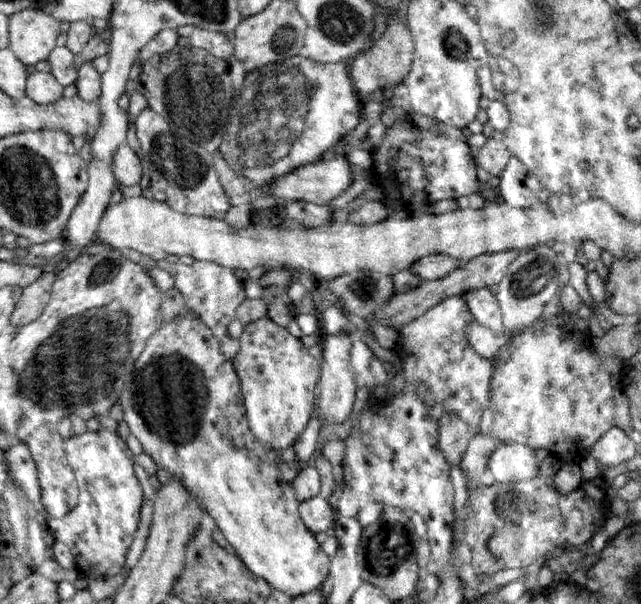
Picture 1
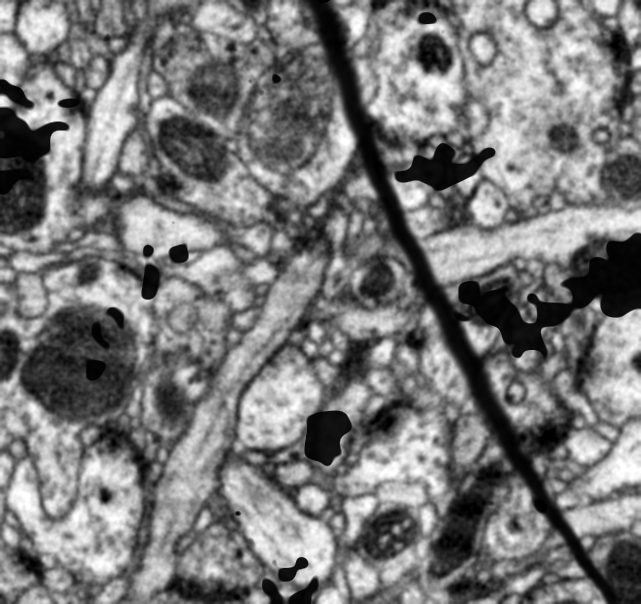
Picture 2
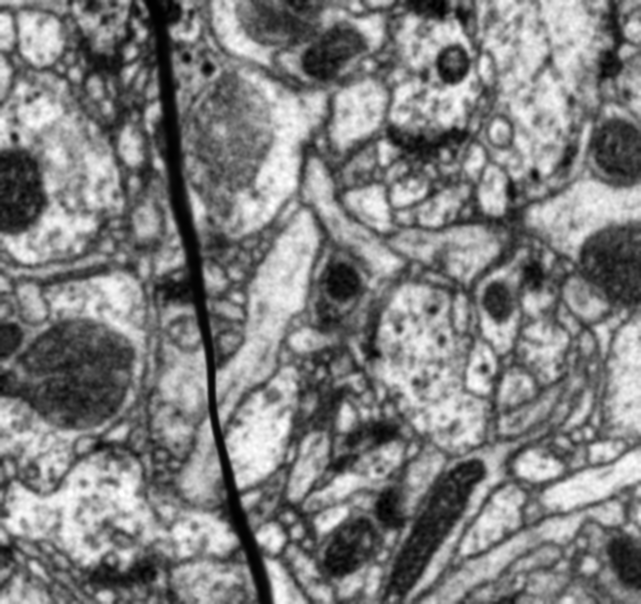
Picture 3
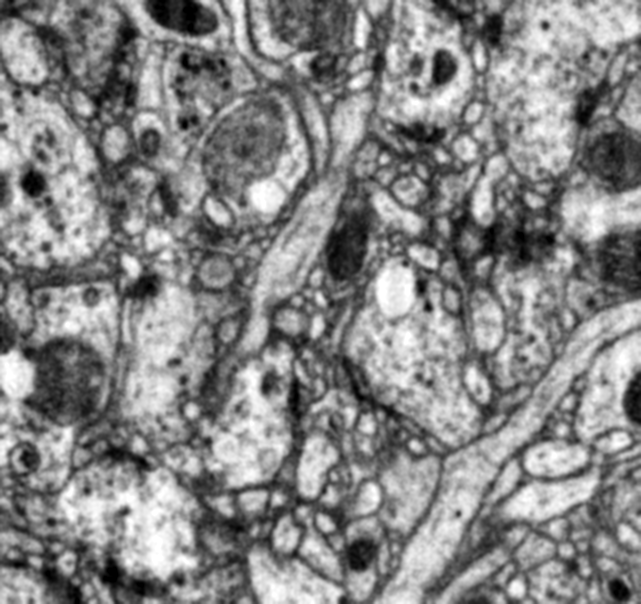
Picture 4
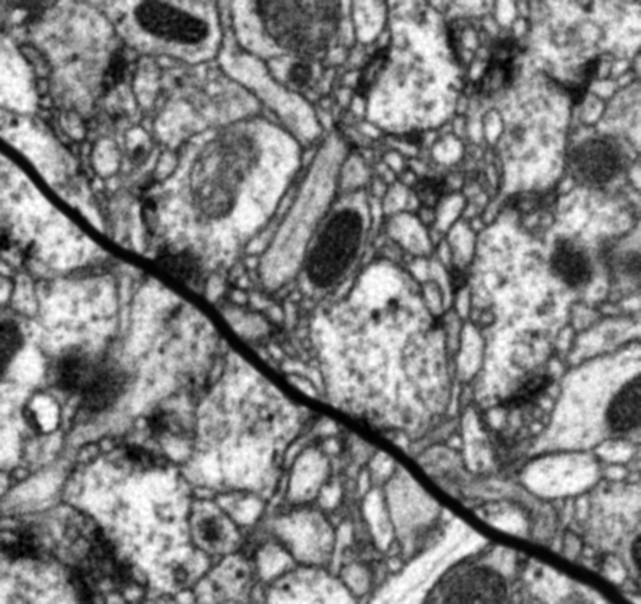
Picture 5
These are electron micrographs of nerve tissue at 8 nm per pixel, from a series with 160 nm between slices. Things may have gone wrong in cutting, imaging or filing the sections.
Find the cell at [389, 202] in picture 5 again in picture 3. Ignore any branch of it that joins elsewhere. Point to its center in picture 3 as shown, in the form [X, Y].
[410, 190]

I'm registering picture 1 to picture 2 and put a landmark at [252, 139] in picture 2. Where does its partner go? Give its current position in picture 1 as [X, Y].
[222, 146]

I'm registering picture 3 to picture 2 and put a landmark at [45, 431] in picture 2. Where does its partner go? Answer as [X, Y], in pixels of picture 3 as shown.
[35, 434]

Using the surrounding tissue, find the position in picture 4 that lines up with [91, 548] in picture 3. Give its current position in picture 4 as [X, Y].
[92, 550]

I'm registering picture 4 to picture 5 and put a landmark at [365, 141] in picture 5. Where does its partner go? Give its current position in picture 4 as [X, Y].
[369, 136]

